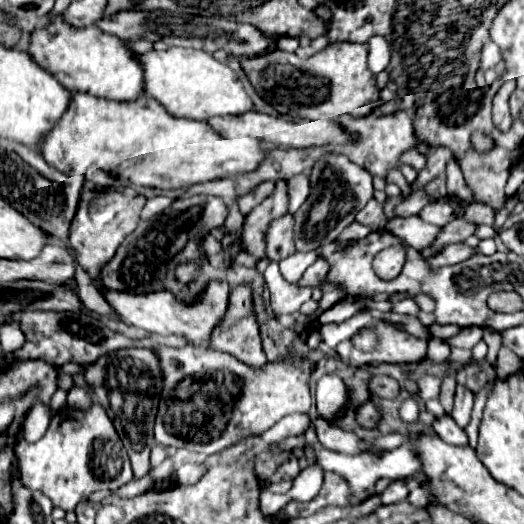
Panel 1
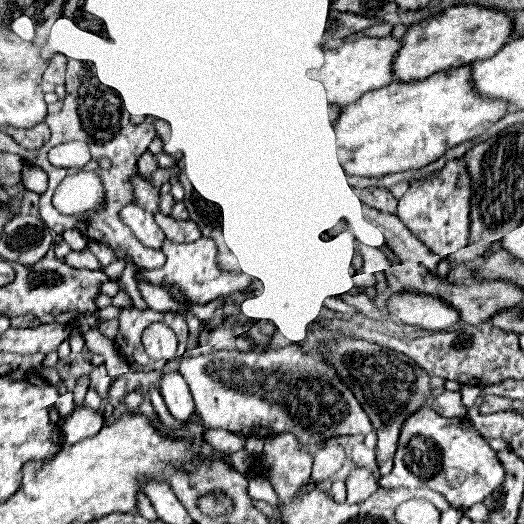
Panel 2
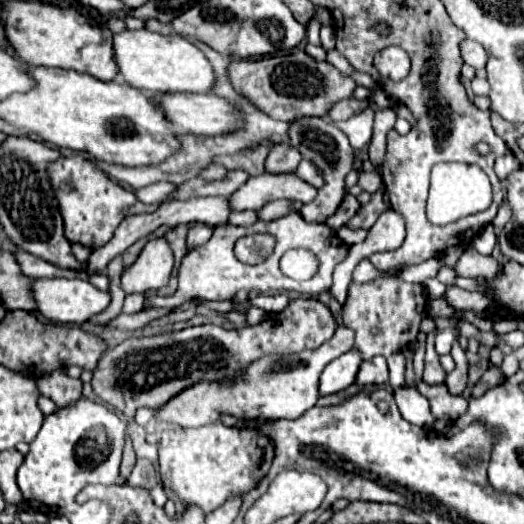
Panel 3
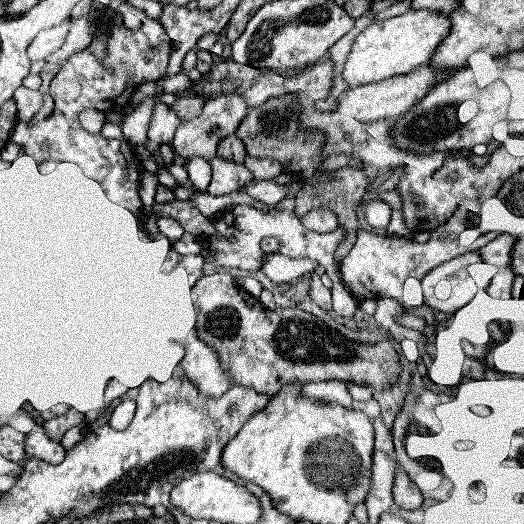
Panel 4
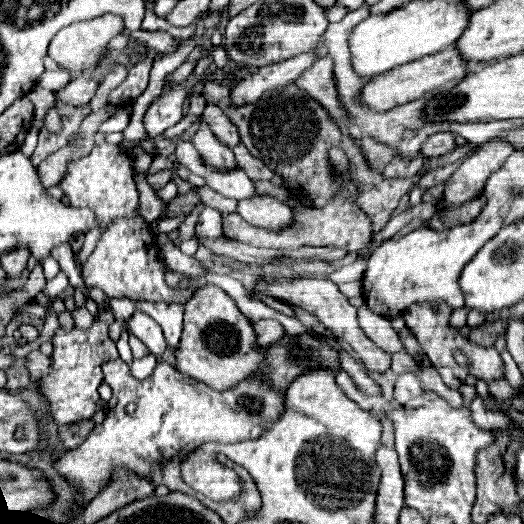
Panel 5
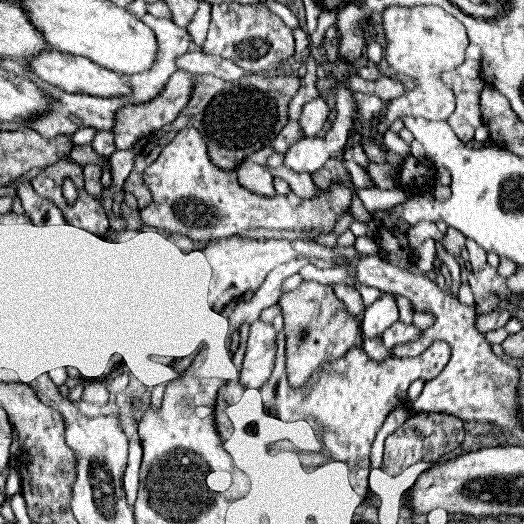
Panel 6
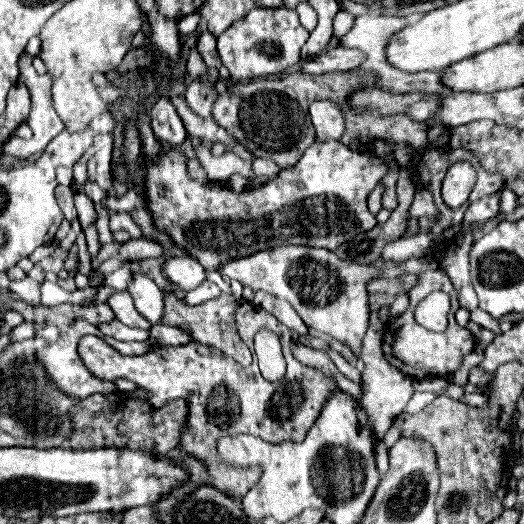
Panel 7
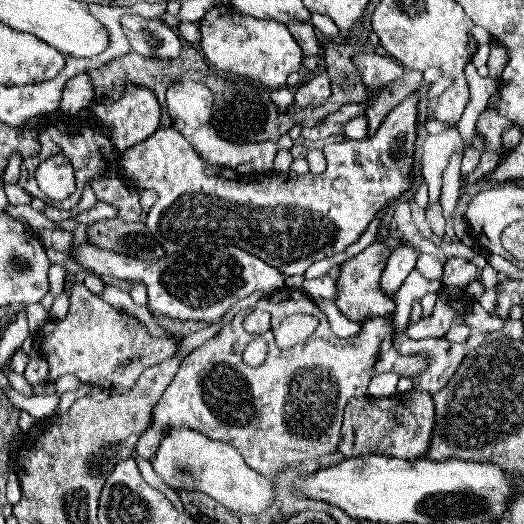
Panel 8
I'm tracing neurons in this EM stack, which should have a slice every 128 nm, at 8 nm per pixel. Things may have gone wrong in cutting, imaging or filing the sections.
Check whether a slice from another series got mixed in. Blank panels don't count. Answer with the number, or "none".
none

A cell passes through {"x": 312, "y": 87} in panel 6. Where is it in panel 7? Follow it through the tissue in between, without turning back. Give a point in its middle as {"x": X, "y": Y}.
{"x": 206, "y": 46}

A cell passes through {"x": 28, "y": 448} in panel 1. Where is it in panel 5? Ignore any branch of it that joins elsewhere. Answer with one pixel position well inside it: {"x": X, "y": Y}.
{"x": 436, "y": 444}

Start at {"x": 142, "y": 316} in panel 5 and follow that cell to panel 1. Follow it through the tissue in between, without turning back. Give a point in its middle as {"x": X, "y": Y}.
{"x": 331, "y": 392}

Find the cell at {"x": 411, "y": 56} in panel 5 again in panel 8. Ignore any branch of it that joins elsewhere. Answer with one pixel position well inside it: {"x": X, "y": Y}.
{"x": 27, "y": 5}

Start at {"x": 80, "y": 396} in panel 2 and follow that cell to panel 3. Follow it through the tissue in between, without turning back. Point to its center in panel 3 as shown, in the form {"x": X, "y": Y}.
{"x": 433, "y": 372}

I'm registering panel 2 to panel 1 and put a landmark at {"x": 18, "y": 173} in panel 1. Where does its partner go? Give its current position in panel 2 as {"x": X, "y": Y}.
{"x": 496, "y": 146}

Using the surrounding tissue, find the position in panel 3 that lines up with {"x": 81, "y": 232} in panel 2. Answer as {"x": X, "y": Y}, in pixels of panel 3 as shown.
{"x": 462, "y": 231}

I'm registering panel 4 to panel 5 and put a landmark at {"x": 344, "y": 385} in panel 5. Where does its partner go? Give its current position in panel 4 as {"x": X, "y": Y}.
{"x": 335, "y": 373}

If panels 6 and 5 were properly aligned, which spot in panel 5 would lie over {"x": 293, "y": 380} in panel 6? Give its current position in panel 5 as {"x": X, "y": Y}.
{"x": 227, "y": 373}

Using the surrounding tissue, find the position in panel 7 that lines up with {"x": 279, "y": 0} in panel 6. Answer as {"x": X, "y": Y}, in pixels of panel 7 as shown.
{"x": 235, "y": 0}

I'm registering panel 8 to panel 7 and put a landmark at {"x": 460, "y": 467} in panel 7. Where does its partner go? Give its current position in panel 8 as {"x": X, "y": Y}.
{"x": 66, "y": 472}

